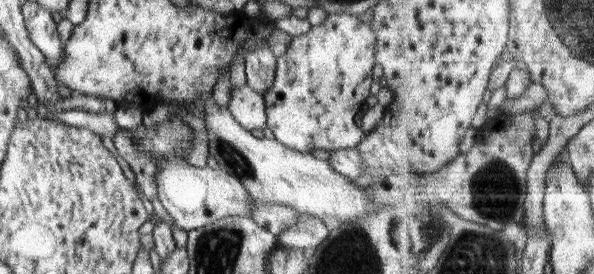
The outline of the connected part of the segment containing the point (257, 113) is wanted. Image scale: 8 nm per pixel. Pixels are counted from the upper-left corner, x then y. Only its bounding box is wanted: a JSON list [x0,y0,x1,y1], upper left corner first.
[228,84,267,130]

